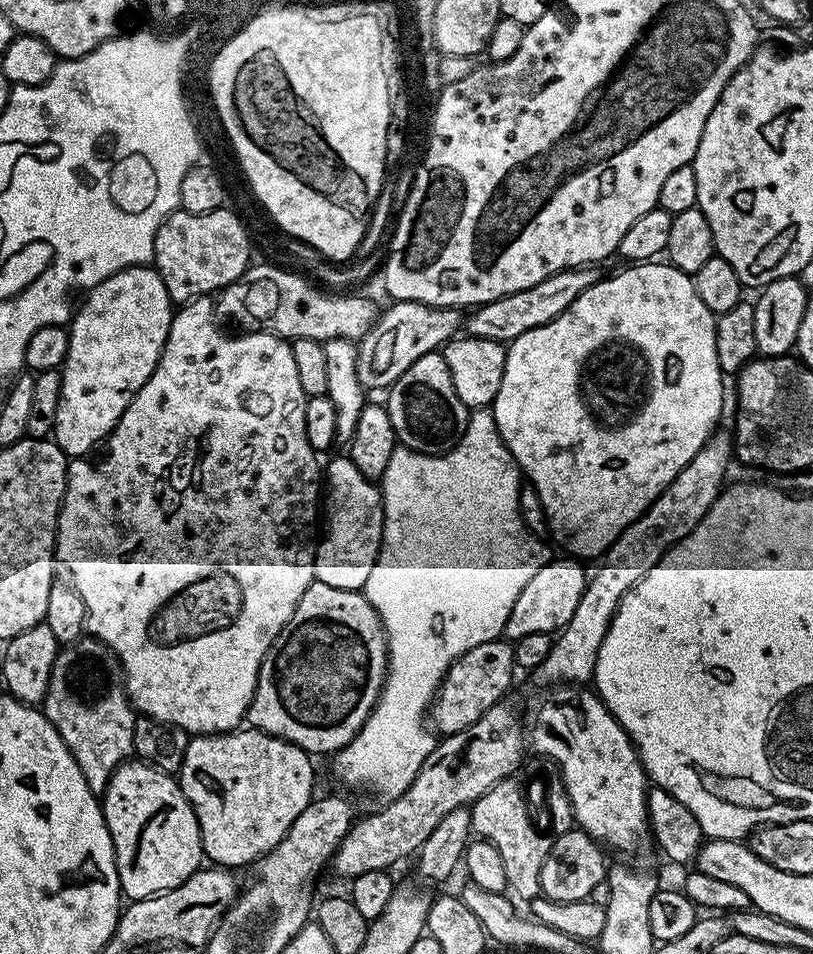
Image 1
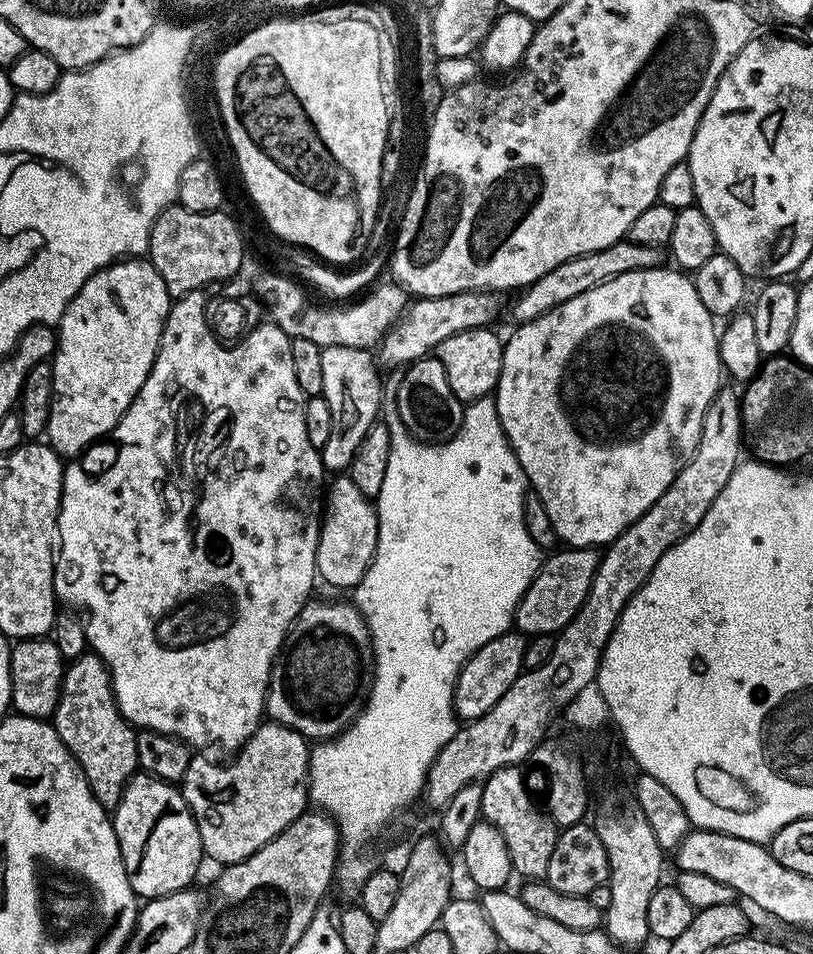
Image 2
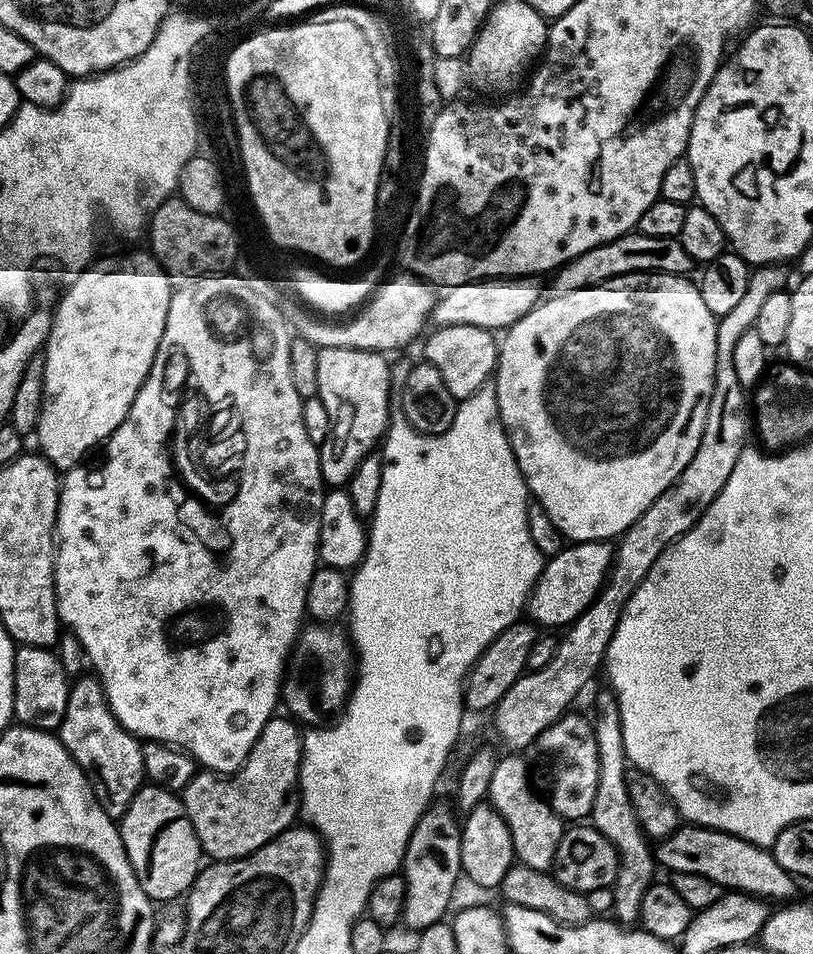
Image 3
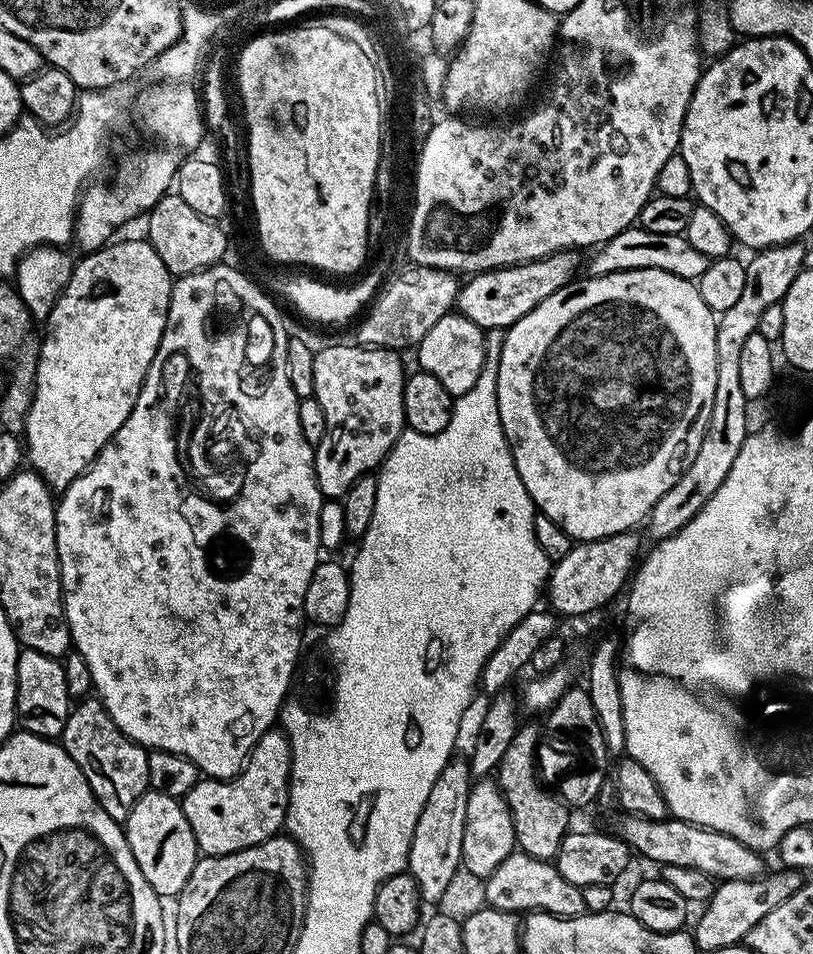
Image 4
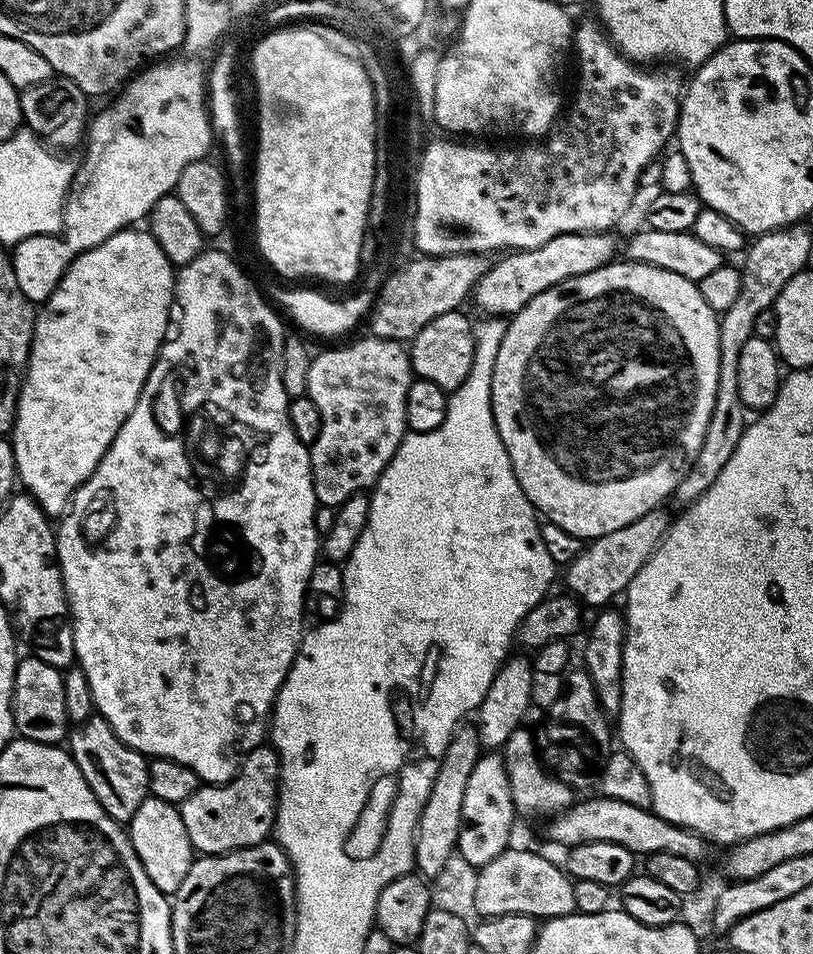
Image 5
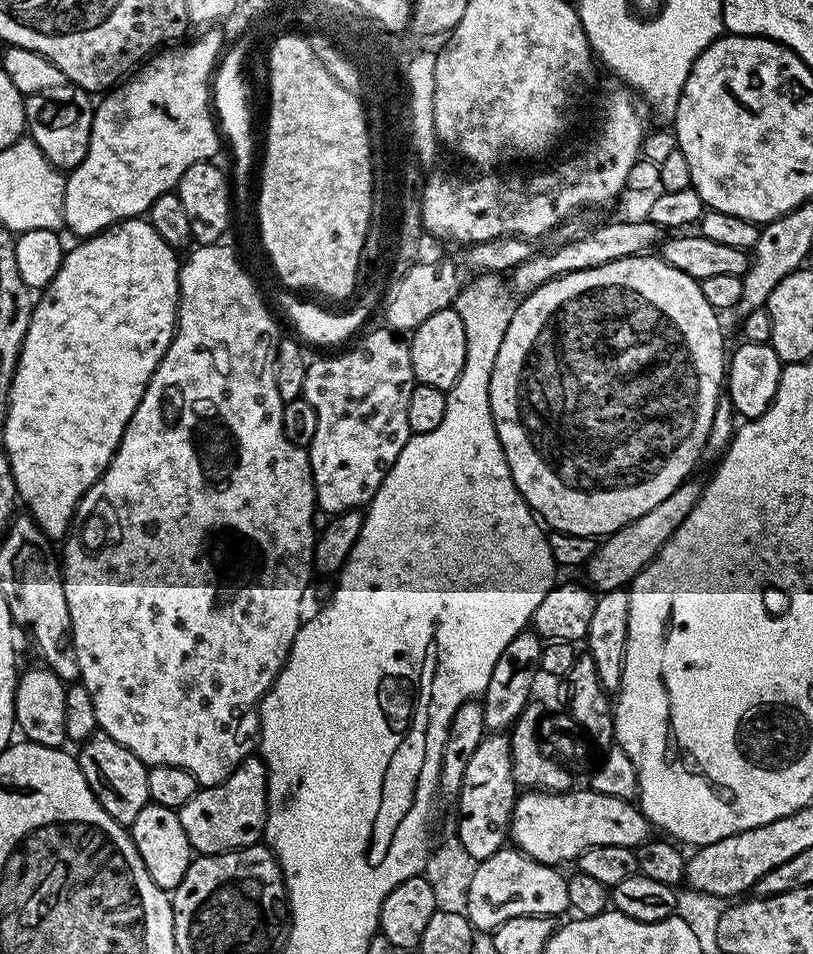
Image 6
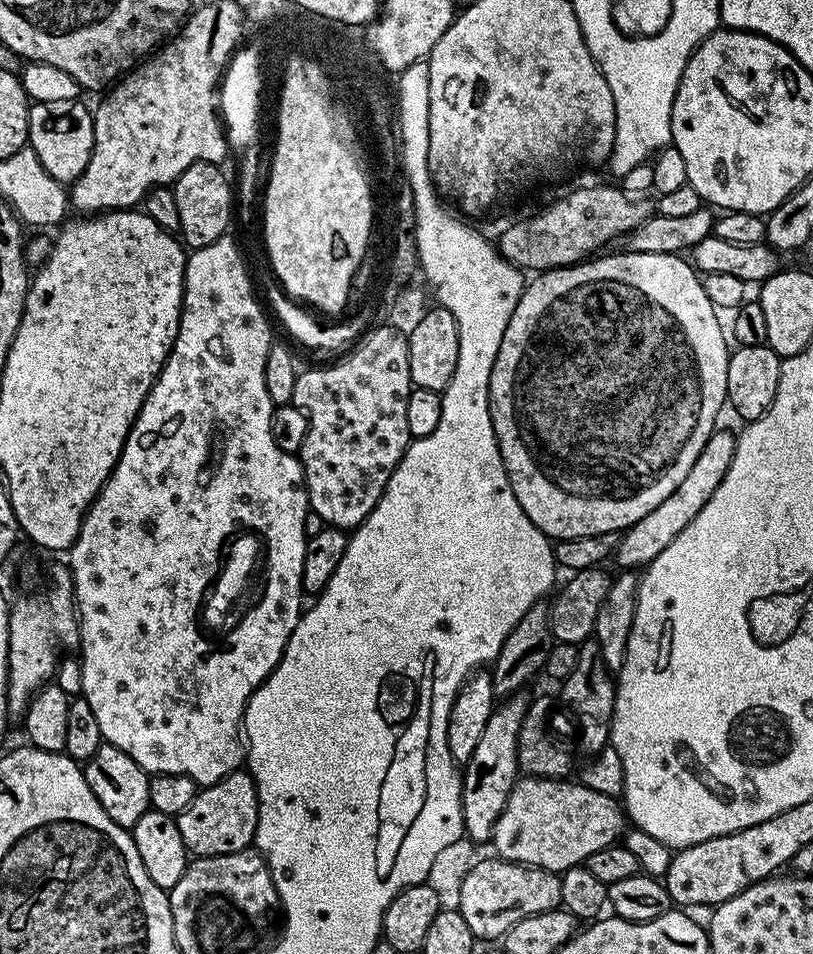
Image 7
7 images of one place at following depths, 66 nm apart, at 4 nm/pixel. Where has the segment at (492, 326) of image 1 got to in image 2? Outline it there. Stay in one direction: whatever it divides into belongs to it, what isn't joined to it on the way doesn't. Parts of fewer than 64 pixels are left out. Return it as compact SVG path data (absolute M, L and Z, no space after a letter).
M625 238L614 246L606 246L606 250L587 252L578 258L570 258L562 262L562 266L554 266L542 278L519 293L520 296L512 304L512 316L517 325L529 324L534 318L562 306L562 302L570 302L570 298L578 298L578 294L586 294L586 290L594 290L602 282L618 278L618 274L626 274L639 268L655 268L661 263L661 249L654 246L638 246Z

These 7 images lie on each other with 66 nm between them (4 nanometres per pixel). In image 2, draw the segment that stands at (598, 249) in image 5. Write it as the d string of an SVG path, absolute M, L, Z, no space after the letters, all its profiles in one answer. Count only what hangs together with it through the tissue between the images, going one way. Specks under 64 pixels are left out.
M463 292L462 294L450 294L449 296L429 296L427 298L416 298L409 303L405 313L388 329L384 334L384 339L380 341L375 349L374 356L379 367L403 369L405 366L413 364L415 360L423 360L425 356L435 353L445 338L450 338L450 334L462 334L462 330L474 330L491 325L492 319L500 312L501 297L494 292Z

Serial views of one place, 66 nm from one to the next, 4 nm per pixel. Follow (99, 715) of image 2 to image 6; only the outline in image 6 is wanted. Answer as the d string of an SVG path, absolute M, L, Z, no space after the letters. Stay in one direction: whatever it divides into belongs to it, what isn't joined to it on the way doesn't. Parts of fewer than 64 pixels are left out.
M97 730L89 740L79 745L78 759L80 769L94 794L94 798L114 818L114 822L130 826L134 818L150 802L146 790L146 774L149 765L142 763L131 749L122 746L122 742L114 742L110 734Z

